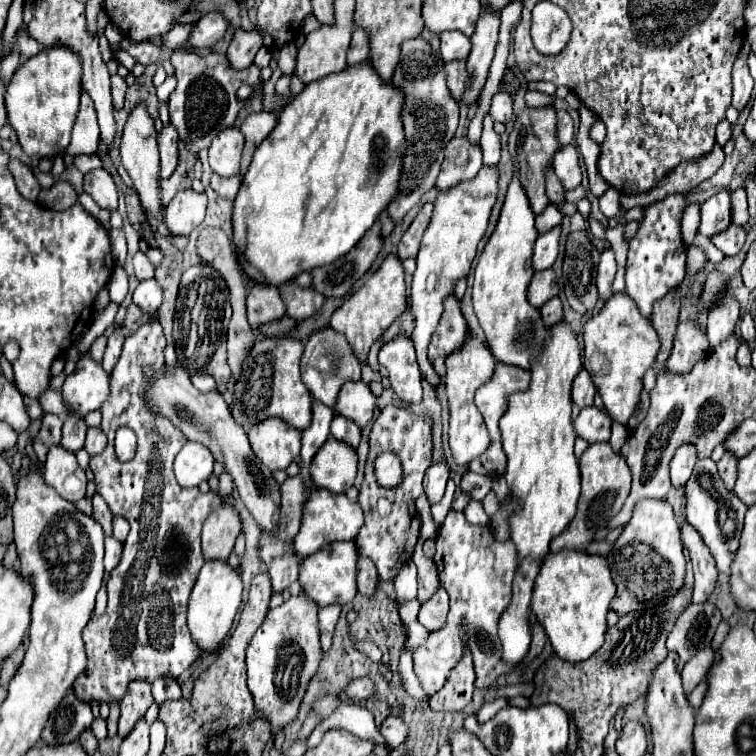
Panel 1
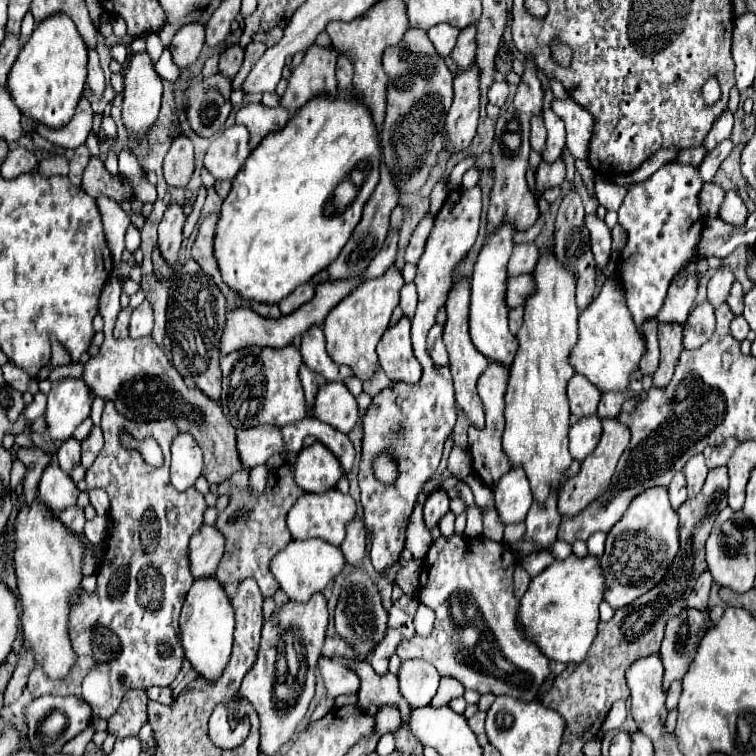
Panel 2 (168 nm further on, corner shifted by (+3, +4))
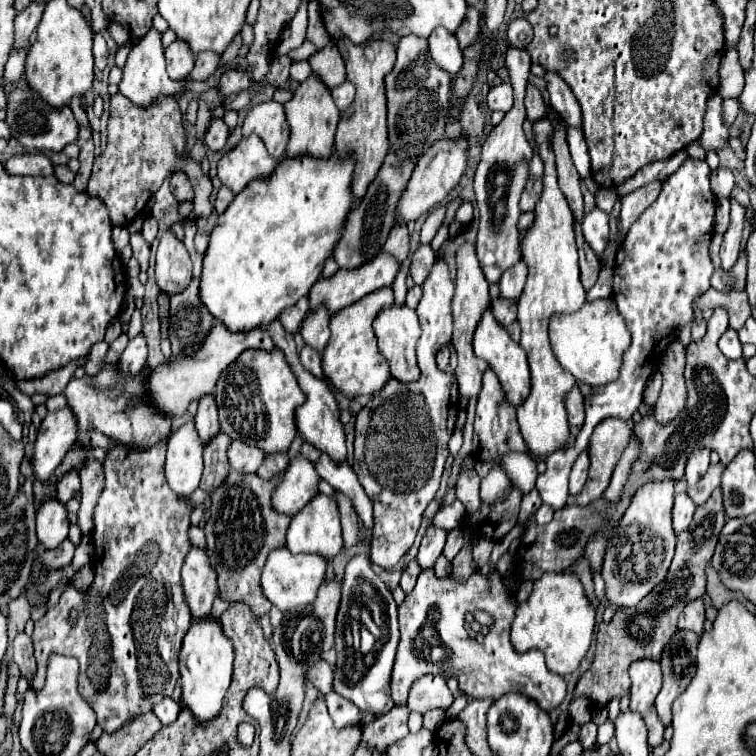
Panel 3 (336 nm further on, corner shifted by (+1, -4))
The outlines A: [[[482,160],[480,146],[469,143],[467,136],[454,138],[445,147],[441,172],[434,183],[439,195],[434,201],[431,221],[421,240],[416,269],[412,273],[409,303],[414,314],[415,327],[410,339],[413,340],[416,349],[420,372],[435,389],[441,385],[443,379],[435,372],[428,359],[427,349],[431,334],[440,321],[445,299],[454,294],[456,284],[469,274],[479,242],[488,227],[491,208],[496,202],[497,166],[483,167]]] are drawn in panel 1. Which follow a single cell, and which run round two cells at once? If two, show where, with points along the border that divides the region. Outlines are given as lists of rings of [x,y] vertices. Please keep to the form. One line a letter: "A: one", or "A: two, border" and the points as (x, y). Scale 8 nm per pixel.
A: two, border (482, 166), (471, 178), (460, 180), (439, 194)

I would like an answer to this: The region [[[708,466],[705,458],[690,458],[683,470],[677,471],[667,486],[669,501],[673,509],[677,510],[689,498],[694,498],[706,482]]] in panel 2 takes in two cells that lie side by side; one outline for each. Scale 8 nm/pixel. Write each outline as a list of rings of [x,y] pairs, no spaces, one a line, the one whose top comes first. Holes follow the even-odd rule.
[[[703,457],[690,458],[686,462],[686,466],[683,467],[683,473],[687,484],[688,499],[696,497],[702,491],[708,472],[708,466],[706,466],[705,458]]]
[[[683,470],[677,471],[667,486],[669,501],[673,509],[677,510],[687,498],[687,484]]]

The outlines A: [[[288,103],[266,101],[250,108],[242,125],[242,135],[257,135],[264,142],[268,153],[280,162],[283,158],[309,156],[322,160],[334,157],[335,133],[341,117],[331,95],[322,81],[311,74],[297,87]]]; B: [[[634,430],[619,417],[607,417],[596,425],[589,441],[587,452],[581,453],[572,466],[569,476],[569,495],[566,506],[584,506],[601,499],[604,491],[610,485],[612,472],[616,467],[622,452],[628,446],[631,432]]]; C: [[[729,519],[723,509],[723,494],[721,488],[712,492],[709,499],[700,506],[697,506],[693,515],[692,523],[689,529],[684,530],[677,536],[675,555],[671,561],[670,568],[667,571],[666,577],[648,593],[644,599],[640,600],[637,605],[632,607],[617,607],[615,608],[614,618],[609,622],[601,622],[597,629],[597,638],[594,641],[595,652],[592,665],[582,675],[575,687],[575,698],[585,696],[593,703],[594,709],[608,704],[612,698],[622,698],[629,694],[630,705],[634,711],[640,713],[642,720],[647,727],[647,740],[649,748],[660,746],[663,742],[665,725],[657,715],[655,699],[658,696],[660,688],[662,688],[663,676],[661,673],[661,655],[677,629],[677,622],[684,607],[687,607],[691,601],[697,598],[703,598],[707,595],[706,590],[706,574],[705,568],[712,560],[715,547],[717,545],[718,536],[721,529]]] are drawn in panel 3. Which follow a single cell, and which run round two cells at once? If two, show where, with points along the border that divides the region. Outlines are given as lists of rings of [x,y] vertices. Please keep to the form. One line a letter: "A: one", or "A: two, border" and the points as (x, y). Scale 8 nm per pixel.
A: two, border (285, 104), (284, 111), (289, 128), (288, 140), (284, 149), (285, 157)
B: two, border (587, 452), (588, 467), (585, 481), (578, 493), (569, 495)
C: two, border (659, 662), (652, 658), (638, 657), (628, 667), (628, 677), (630, 679), (629, 693)

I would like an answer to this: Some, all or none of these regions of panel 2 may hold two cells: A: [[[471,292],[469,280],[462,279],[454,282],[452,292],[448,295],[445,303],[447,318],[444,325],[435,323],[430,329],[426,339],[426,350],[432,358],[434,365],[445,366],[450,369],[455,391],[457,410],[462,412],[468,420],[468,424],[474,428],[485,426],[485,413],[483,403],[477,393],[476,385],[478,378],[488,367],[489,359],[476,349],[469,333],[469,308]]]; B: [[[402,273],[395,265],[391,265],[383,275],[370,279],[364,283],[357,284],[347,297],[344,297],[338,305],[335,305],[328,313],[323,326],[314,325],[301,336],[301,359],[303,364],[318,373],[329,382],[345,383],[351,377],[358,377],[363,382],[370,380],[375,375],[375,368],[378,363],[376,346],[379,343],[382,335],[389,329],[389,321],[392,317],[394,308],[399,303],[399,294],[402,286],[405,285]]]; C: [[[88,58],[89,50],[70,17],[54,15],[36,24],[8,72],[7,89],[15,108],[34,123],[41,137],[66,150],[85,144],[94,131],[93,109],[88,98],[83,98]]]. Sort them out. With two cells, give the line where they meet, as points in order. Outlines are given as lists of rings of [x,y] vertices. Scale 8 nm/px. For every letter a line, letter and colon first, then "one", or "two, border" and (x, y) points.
A: two, border (443, 325), (441, 338), (444, 345), (446, 364)
B: two, border (323, 326), (322, 332), (327, 353), (337, 362), (350, 367), (354, 375)
C: two, border (82, 97), (75, 107), (73, 117), (60, 128), (47, 128), (42, 124), (36, 127)

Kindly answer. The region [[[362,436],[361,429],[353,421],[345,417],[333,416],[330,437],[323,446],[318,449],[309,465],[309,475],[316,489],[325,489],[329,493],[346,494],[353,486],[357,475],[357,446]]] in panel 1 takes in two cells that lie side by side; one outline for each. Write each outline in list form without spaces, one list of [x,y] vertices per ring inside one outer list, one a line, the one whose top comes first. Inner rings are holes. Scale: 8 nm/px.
[[[333,416],[330,436],[334,440],[341,441],[342,444],[349,445],[350,448],[357,450],[362,432],[353,421],[346,420],[345,417]]]
[[[329,437],[318,449],[309,465],[309,475],[316,489],[346,494],[357,475],[356,449]]]

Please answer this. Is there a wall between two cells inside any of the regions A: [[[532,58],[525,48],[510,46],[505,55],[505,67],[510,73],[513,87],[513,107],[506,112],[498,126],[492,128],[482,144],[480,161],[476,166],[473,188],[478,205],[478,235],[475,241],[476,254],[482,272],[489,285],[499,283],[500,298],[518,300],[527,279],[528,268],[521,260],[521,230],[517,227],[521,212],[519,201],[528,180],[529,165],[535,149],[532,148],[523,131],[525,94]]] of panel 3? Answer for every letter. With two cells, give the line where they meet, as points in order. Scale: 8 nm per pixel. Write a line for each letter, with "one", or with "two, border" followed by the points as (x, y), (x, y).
A: two, border (521, 260), (518, 260), (509, 268), (499, 278), (499, 282)

